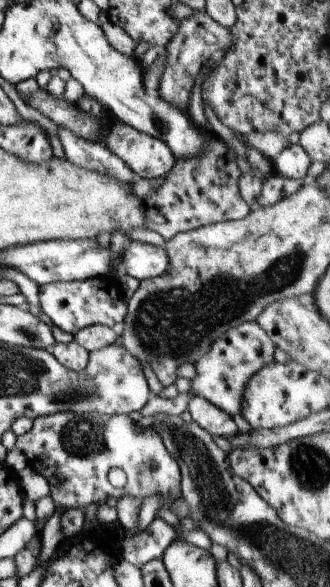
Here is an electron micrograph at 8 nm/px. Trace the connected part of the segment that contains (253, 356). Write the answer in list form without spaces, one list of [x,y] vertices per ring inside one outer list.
[[[257,321],[245,322],[238,328],[232,328],[220,340],[216,340],[210,352],[207,352],[206,356],[202,356],[195,364],[197,375],[192,381],[190,391],[194,397],[202,397],[204,400],[216,404],[231,417],[241,414],[244,388],[246,388],[248,380],[262,366],[275,361],[275,348],[270,336],[260,328]]]

